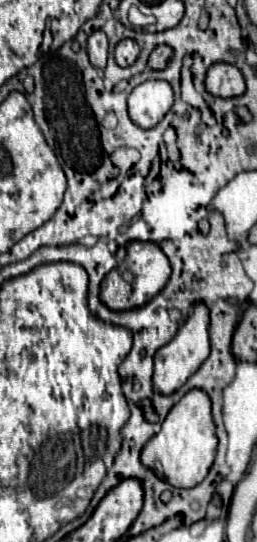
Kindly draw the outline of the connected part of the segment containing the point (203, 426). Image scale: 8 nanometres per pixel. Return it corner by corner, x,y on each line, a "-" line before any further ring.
189,390
167,414
161,430
143,446
141,462
155,472
157,478
165,480
175,488
193,488
209,472
217,450
215,424
211,418
209,396
201,390

